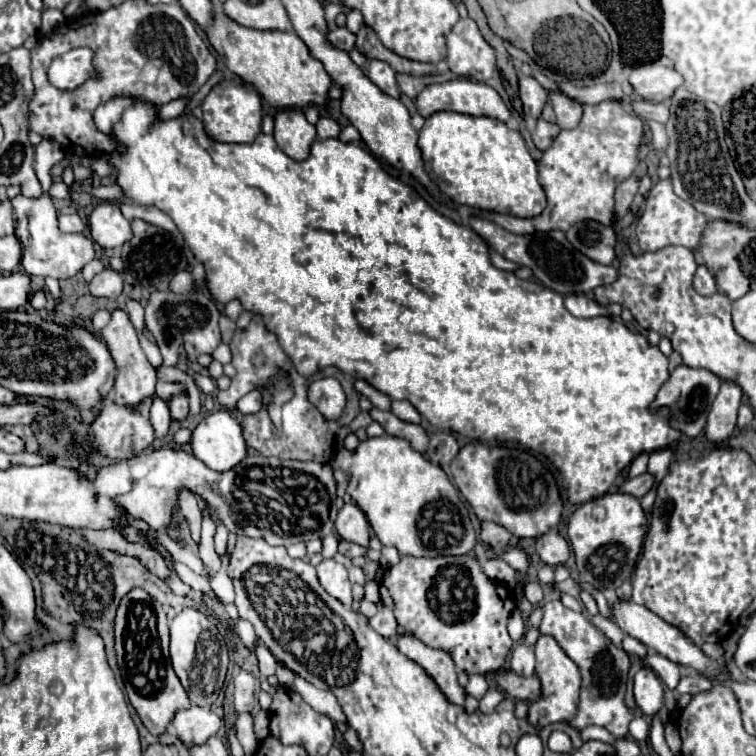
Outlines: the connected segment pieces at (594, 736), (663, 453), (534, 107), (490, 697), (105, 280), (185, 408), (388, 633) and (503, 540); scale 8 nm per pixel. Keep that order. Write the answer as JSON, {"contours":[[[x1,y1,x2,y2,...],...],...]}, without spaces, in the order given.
{"contours":[[[587,726,585,730,581,730,581,738,587,742,587,740,601,740,601,742,607,742,607,744,617,744,617,738,613,738,613,734,609,734,605,728,601,726]],[[659,450,659,452,653,452,651,454,651,460,649,460,649,472,655,476,655,488,659,484,659,480,667,474,667,468,669,468,669,462,667,462,667,456,669,456,669,462,671,462,671,450]],[[519,78,519,96,523,102,523,112,529,118,539,118,547,102,547,90,535,78]],[[491,688,491,690,489,690,489,692,479,700,479,710,485,712,485,714,489,714,489,712,495,710,495,706,497,706,503,698,505,698,503,692,499,692,497,688]],[[105,268,103,272,99,272,91,284,89,284,89,290,93,296,105,296,105,298,111,298,115,300,121,292,123,292,123,280,121,280,121,274,111,270,111,268]],[[185,394,173,396,169,400,169,410,171,410,173,420,183,420,189,414,189,398]],[[379,604,377,608,379,608,377,614,369,620,371,628,373,628,375,632,379,632,381,636,385,636,385,638,393,638,393,636,397,636,399,626,397,626,397,620,395,620,391,608,387,608,385,604]],[[483,522,481,524,481,540,491,546,493,550,507,550,511,534,509,530,505,530,503,526,495,524,495,522]]]}

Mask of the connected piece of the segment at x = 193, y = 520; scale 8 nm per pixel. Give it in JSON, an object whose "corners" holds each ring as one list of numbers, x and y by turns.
{"corners":[[181,490,179,506,181,506,183,516,185,516,187,522,189,522,191,538,193,538,193,540,199,540,199,534,201,534,201,508,199,508,199,504,197,504,197,496,195,496,191,490]]}

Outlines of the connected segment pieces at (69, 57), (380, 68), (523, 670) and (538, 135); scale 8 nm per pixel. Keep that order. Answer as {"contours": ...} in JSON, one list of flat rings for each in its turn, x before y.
{"contours":[[[73,48,67,54,57,56,47,70,49,82,59,90,79,88,85,80,95,76,91,60,93,60,91,48]],[[369,60,367,66,367,76,389,96,399,98,399,90,397,90,397,80,395,80,395,70,381,60]],[[518,645,511,654,511,670,519,676,533,676,535,674,535,656,533,647]],[[537,120,537,128,535,128,535,132,533,132,533,142,535,142,535,146,537,146,541,152,547,150,547,148,551,146,553,138,557,136,557,132,559,132,557,124,549,124,549,122,545,122,545,120]]]}

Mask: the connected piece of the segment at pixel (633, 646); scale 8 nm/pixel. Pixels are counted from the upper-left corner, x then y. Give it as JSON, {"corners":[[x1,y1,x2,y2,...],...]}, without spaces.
{"corners":[[625,636,623,648,625,648,625,652,631,654,631,656,637,656,637,658,645,658,645,656,647,656,647,646,641,644,639,640,631,638,631,636]]}

